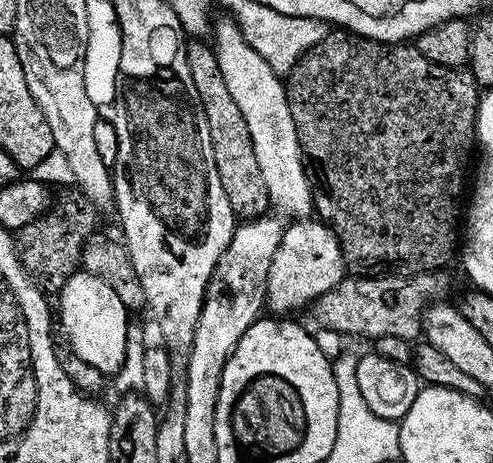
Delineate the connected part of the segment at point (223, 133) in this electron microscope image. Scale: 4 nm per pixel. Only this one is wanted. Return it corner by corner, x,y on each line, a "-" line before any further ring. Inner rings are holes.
191,41
186,44
189,74
201,97
205,109
205,125
209,125
209,141
213,141
213,161
217,161
217,177
221,177
221,189
229,197
229,205
236,216
244,220
253,219
264,214
269,207
267,186
261,177
261,165
257,165
257,153
253,153
253,137
249,137
249,125
245,125
245,116
241,108
233,101
225,77
221,77
215,48
207,41

